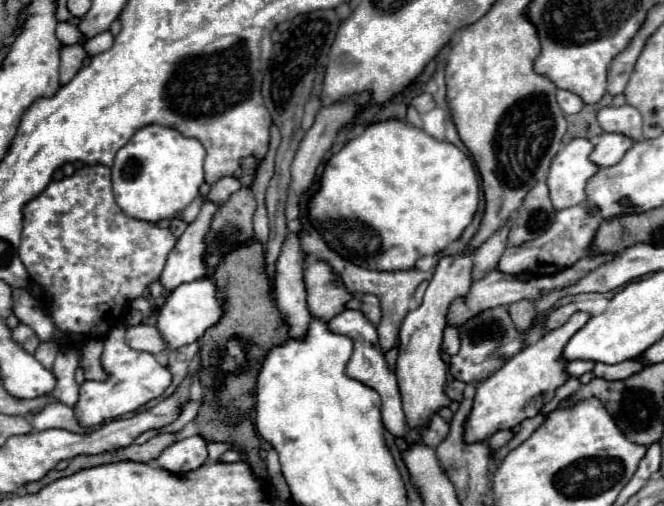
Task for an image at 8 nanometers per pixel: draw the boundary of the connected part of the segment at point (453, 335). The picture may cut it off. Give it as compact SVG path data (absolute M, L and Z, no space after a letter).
M446 328L444 330L444 340L442 340L442 350L450 356L458 354L458 348L460 348L460 340L458 340L458 328Z

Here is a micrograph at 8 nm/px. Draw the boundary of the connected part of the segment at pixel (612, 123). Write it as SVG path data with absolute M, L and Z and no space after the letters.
M628 104L616 108L602 108L598 112L598 124L604 132L616 132L622 136L628 136L632 142L642 140L642 116L636 108L630 108Z

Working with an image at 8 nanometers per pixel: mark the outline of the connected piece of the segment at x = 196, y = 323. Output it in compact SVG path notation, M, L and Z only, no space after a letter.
M200 278L196 282L190 284L182 284L178 286L166 300L166 304L158 310L158 322L156 328L164 340L164 350L160 354L168 354L184 344L196 342L206 334L206 328L210 328L210 324L218 322L218 316L222 316L222 308L220 308L220 300L216 296L216 288L214 282L210 278Z

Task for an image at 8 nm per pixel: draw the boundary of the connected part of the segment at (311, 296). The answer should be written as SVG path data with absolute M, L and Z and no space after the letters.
M308 258L304 266L304 286L308 294L310 316L328 322L332 316L344 310L344 304L352 298L350 292L342 288L336 272L322 260Z

